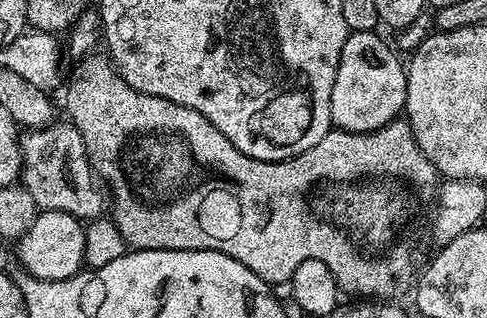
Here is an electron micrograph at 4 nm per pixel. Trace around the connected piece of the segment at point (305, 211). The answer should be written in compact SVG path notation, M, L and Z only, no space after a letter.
M90 55L82 62L83 65L79 67L78 74L74 77L74 82L70 85L70 90L66 93L66 105L70 108L69 120L80 131L80 135L84 139L84 147L86 154L90 160L90 167L94 170L95 174L104 182L105 188L108 190L109 200L112 202L112 219L116 223L116 227L120 227L120 235L124 235L127 246L131 250L136 249L167 249L168 251L216 251L228 255L232 259L236 259L236 263L244 263L244 267L248 267L248 271L252 271L261 281L265 281L271 287L279 287L278 285L285 286L290 280L290 276L296 271L296 267L300 267L300 263L304 263L304 259L320 259L320 263L324 263L324 267L328 267L328 271L332 271L332 275L336 279L339 290L343 294L354 293L355 298L358 299L394 299L397 293L402 293L406 288L411 288L412 282L416 277L416 269L414 273L414 261L410 258L410 253L406 250L406 245L402 241L398 241L402 237L402 228L417 215L422 209L422 204L425 201L433 202L436 197L436 190L440 184L440 174L438 168L428 159L428 155L424 155L424 151L420 151L420 147L414 138L414 132L410 126L409 121L405 119L395 119L389 121L383 129L377 129L371 133L349 133L343 129L331 128L329 133L324 135L324 139L320 139L320 143L316 143L316 147L308 147L308 151L304 151L299 157L290 157L286 161L261 161L260 159L252 159L252 155L244 155L244 151L240 151L228 139L228 135L222 134L221 131L216 131L216 127L212 127L212 123L208 123L208 119L204 119L204 115L200 115L200 111L194 111L192 107L186 107L180 103L174 103L168 99L162 99L156 95L150 95L144 91L138 91L136 87L129 85L125 79L114 68L109 56L102 55L102 57L94 57Z

